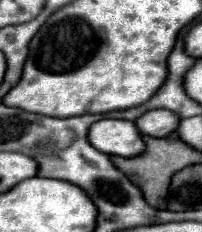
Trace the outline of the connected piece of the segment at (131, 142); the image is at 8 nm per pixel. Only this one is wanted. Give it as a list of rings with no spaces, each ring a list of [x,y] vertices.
[[[98,120],[88,130],[88,140],[94,148],[116,156],[136,156],[144,150],[144,142],[128,120]]]

